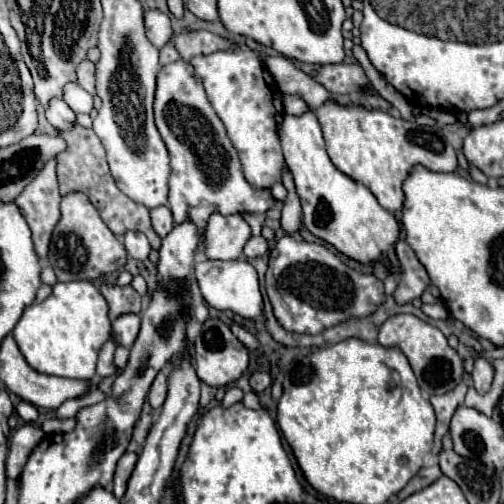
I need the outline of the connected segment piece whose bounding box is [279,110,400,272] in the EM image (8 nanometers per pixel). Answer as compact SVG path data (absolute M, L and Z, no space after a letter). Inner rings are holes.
M306 110L298 116L284 114L279 138L286 166L292 174L296 194L302 204L304 226L314 236L336 246L348 258L354 258L358 262L372 262L384 256L382 252L388 252L386 256L390 272L400 270L400 264L394 254L394 244L400 232L398 220L378 204L374 194L364 184L352 180L330 162L314 110Z

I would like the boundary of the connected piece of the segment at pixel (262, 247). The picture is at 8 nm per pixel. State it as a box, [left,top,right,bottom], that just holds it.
[244,236,268,258]

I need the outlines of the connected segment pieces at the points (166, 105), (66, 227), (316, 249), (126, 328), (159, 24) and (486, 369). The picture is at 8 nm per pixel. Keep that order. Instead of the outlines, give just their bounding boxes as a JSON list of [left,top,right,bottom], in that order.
[[154,60,274,232],[48,192,126,282],[264,234,386,334],[112,314,140,348],[144,10,172,48],[472,352,494,394]]

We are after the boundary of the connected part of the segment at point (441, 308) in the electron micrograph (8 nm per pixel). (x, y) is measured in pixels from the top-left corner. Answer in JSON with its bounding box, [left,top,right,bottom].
[422,300,450,320]

